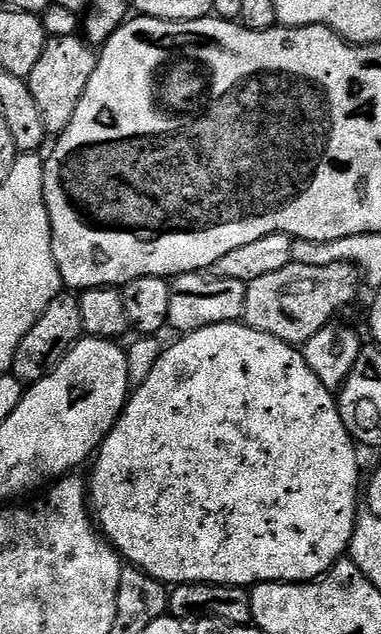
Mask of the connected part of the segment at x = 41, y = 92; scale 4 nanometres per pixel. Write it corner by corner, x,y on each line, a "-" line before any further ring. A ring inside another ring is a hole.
82,35
48,39
37,66
33,66
33,70
25,78
37,101
37,110
41,110
41,118
48,133
64,132
69,122
73,122
73,110
77,110
77,102
81,102
85,94
89,78
93,78
96,59
96,49

